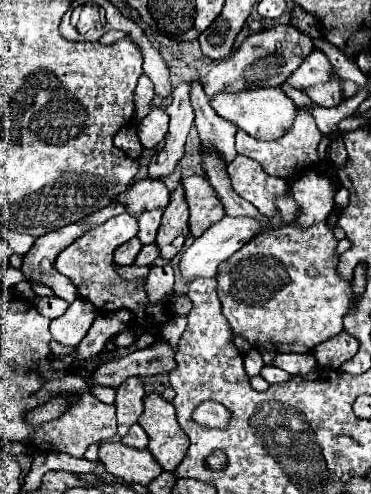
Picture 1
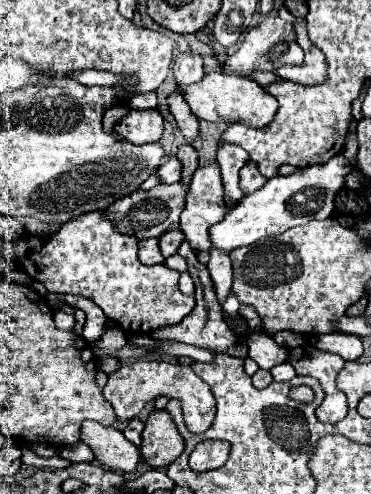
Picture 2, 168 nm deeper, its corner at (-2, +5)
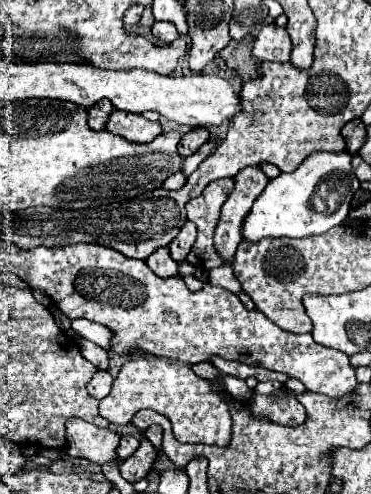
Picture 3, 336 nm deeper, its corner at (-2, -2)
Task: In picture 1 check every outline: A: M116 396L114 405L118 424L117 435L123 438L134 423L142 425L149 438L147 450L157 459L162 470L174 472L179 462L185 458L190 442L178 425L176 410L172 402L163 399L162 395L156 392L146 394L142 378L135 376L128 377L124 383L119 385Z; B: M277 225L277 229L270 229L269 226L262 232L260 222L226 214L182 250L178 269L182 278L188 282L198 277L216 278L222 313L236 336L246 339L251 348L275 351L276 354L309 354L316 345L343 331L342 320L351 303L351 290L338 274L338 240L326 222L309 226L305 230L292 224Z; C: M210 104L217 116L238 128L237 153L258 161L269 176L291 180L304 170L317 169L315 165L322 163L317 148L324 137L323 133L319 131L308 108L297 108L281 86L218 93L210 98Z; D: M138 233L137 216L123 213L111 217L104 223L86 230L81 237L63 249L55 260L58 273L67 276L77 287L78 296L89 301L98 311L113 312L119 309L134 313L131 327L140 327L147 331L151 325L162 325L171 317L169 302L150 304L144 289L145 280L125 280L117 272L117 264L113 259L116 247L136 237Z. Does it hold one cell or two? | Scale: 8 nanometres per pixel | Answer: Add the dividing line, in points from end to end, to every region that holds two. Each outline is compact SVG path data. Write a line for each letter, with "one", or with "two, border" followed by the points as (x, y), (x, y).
A: two, border (146, 394), (142, 398), (143, 410), (138, 416), (138, 422)
B: two, border (262, 232), (257, 233), (226, 258), (217, 267), (216, 277)
C: two, border (298, 108), (289, 129), (275, 139), (261, 140), (244, 130), (238, 130)
D: one

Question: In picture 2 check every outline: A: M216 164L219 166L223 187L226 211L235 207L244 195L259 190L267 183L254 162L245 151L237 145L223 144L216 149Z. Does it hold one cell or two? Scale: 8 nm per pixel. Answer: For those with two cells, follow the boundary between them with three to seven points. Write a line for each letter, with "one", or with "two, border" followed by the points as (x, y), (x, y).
A: two, border (249, 161), (239, 170), (239, 186), (243, 195)

